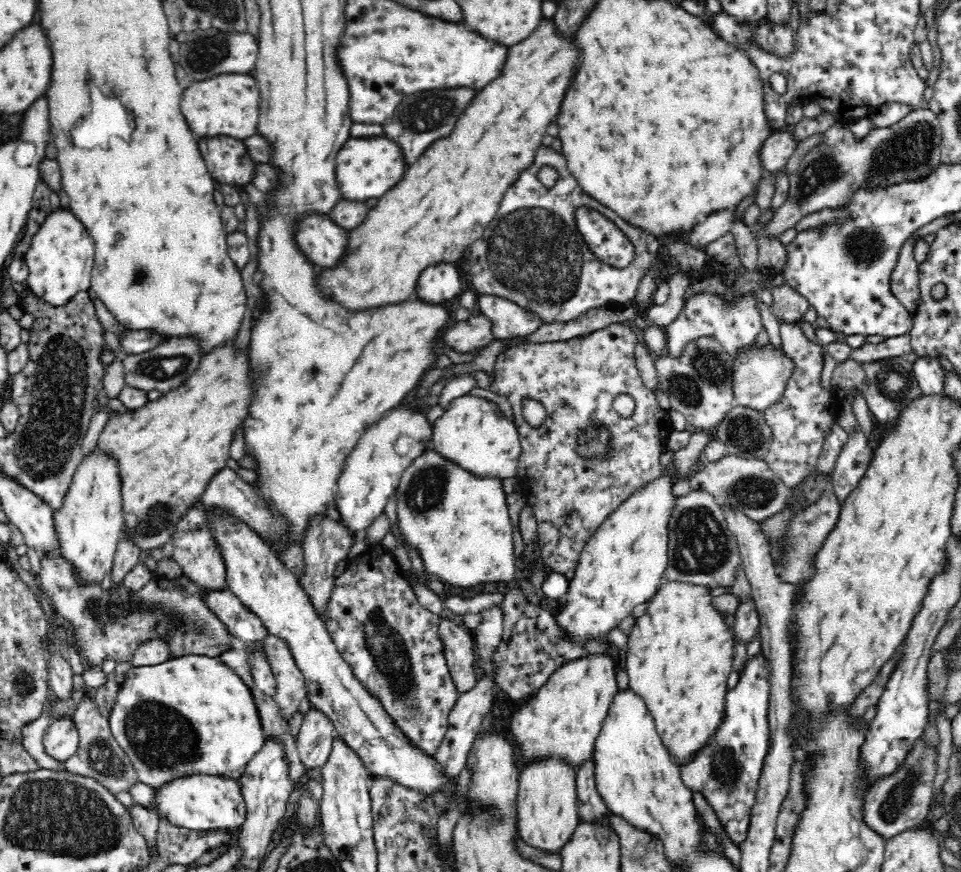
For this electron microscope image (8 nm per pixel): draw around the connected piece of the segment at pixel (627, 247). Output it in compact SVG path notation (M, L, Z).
M588 205L577 206L573 218L575 227L594 256L615 269L630 266L635 256L634 243L614 221Z

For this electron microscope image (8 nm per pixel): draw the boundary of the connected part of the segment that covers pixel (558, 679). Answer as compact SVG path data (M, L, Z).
M618 651L588 653L566 661L548 682L517 710L508 724L509 734L520 748L522 763L534 757L566 757L576 770L592 756L595 740L618 694L616 668L622 663Z

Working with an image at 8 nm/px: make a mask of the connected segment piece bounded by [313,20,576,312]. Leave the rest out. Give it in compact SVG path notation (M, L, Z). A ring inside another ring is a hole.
M543 20L540 28L528 36L526 40L522 40L514 46L507 47L507 56L505 58L503 67L498 76L494 77L488 84L481 88L474 99L468 104L467 108L461 114L458 122L456 122L454 131L444 139L434 141L430 147L420 156L418 160L414 161L405 172L403 179L392 190L386 191L376 202L374 208L368 209L364 220L357 224L353 229L347 229L347 245L343 255L339 261L331 267L316 267L313 282L319 290L319 294L325 300L333 300L337 306L341 306L350 312L360 312L380 305L388 303L397 303L406 299L412 298L416 295L416 284L420 278L422 270L438 263L455 263L460 260L460 256L468 250L468 244L476 242L484 233L484 230L489 226L492 220L495 219L495 213L500 208L500 202L504 200L504 194L508 188L514 186L516 180L520 178L520 174L524 170L528 170L536 157L536 152L542 146L542 138L546 134L546 127L555 120L557 112L559 111L562 96L564 96L566 86L568 86L568 72L572 72L572 56L576 56L576 52L570 48L570 38L564 42L562 38L557 36L554 32L553 20Z

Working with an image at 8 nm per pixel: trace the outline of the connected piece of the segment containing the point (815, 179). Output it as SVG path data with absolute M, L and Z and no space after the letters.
M926 106L924 109L914 110L908 113L904 116L904 118L901 118L896 124L893 124L888 128L875 127L863 137L857 137L850 129L848 129L846 125L835 123L824 133L823 142L820 142L820 144L818 144L818 146L814 146L814 148L810 148L810 150L804 154L804 158L802 158L802 162L800 162L798 168L792 174L789 174L788 196L784 204L775 210L773 218L767 223L766 228L764 228L764 233L770 233L770 235L774 235L774 237L778 238L783 231L788 230L788 228L792 228L794 223L798 222L798 219L801 219L807 214L822 210L823 208L834 209L836 206L843 206L843 204L847 201L849 194L857 188L875 187L876 185L891 185L892 183L899 183L904 179L915 179L916 177L927 175L941 161L941 145L942 133L940 121L938 120L938 115L936 115L936 113L934 113L929 106Z

